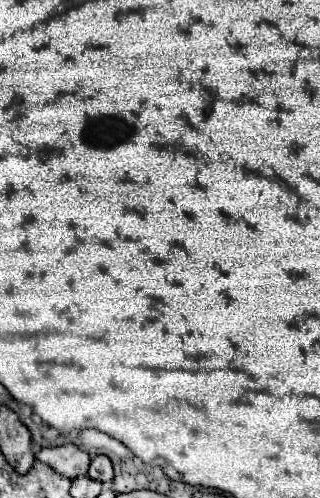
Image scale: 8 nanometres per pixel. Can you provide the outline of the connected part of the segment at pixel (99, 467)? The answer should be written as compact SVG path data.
M98 454L98 456L92 460L92 464L90 464L88 476L94 478L94 480L100 480L100 482L112 482L114 468L112 468L112 462L108 460L108 456Z

